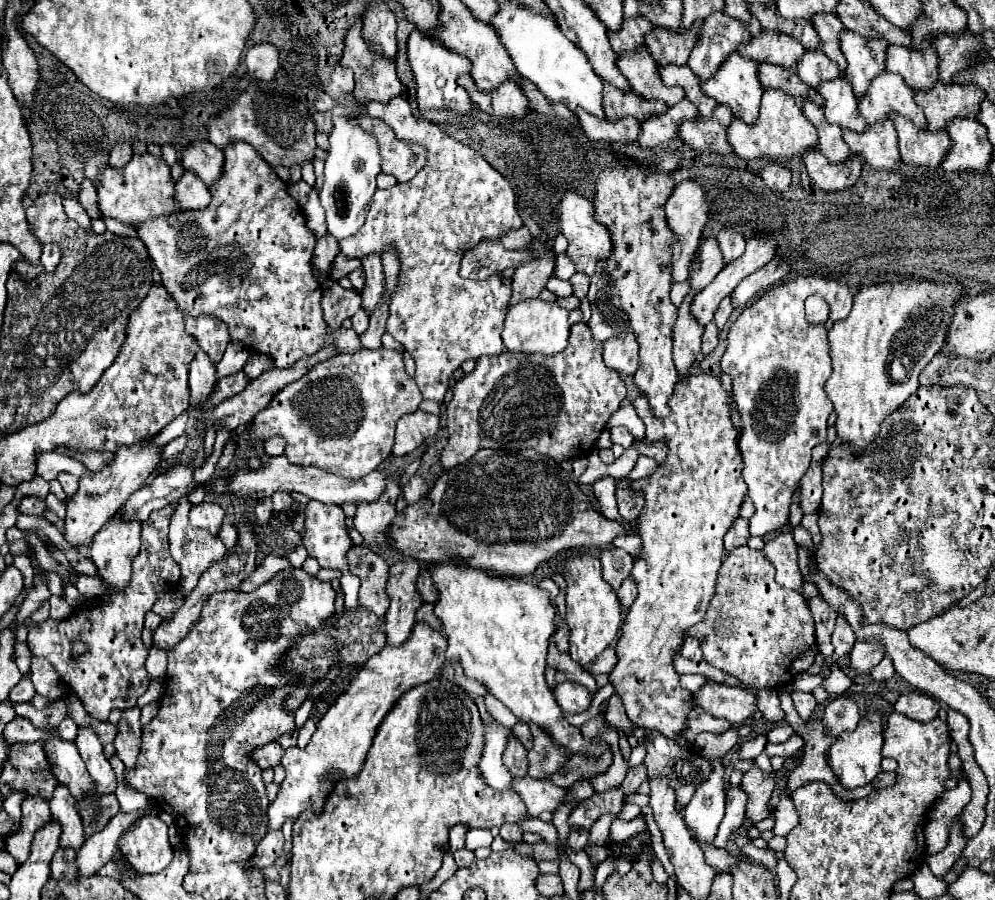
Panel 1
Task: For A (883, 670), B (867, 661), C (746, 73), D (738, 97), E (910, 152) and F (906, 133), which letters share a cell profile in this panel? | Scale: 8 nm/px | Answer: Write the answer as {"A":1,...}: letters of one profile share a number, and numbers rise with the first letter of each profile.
{"A":1,"B":2,"C":3,"D":3,"E":4,"F":4}

